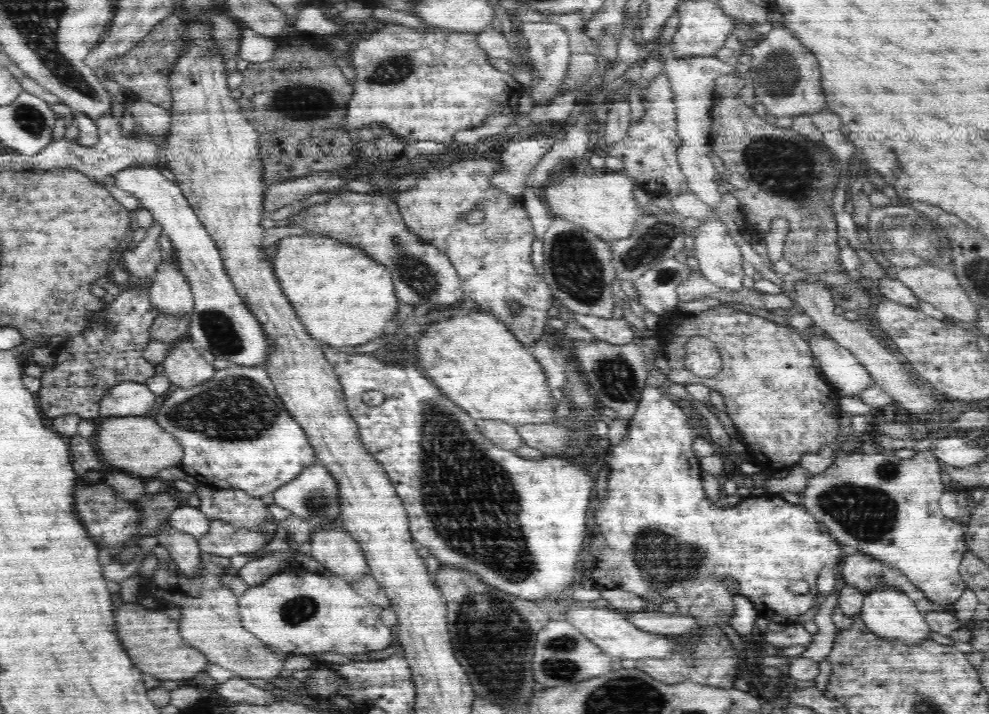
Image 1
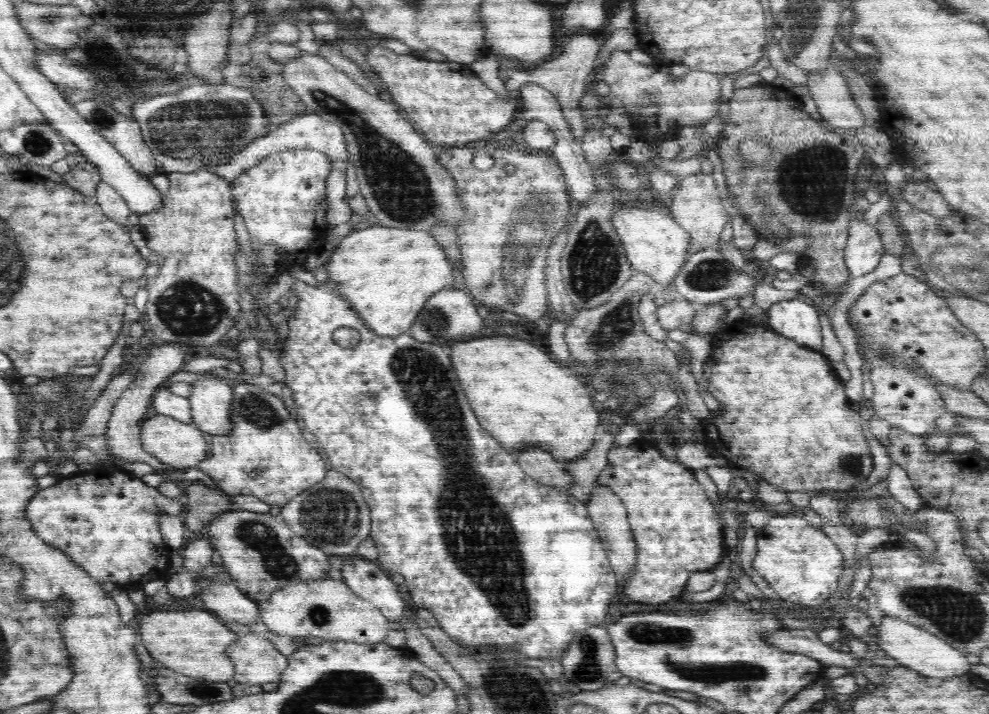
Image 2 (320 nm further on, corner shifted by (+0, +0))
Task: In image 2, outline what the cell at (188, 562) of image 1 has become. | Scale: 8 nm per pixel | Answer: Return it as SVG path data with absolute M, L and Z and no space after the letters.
M216 581L209 587L199 587L198 595L205 602L205 608L214 612L222 621L236 622L240 626L262 621L257 602L247 597L234 583Z

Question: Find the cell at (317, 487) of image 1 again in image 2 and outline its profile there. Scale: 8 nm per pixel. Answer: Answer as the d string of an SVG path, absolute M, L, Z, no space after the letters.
M332 468L322 482L302 490L288 504L281 507L280 515L298 536L327 555L353 554L370 536L371 508L366 504L359 486Z

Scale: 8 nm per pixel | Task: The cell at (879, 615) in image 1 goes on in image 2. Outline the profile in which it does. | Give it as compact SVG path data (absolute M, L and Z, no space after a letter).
M883 615L879 619L878 626L877 644L884 652L887 652L893 663L907 666L930 678L956 678L956 676L970 673L971 664L964 653L923 628L889 615Z

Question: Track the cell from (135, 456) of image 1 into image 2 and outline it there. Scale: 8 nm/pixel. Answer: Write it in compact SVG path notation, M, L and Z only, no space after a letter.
M152 414L152 420L144 420L142 436L139 436L139 440L142 441L144 451L172 467L194 468L210 456L210 443L206 441L205 433L194 421L186 424L171 416Z

